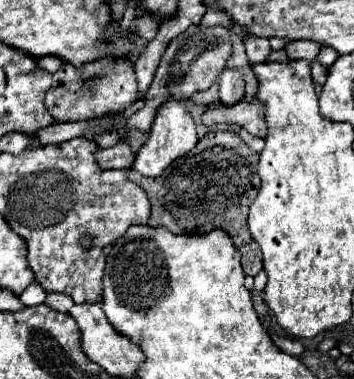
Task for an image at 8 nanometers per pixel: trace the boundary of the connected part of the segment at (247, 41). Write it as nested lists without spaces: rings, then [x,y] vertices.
[[[247,33],[243,37],[243,45],[247,49],[247,57],[251,63],[263,63],[271,51],[269,47],[269,41],[263,39],[263,37],[255,37],[253,33]]]

